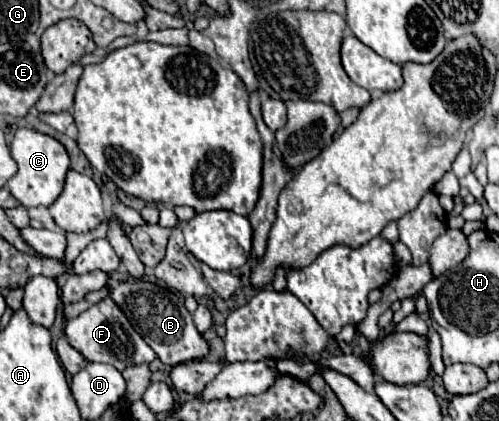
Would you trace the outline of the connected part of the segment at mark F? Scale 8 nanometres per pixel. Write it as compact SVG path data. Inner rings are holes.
M104 297L100 303L86 309L82 315L70 319L64 329L68 343L82 353L88 361L98 363L110 363L118 371L124 371L130 365L140 363L152 363L156 359L156 353L146 345L146 341L134 331L122 309L112 301L112 297Z

